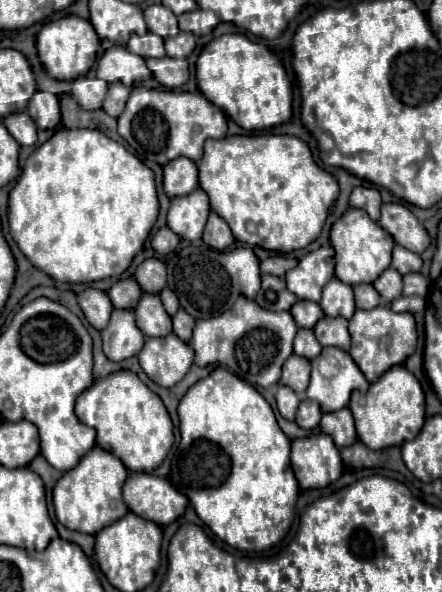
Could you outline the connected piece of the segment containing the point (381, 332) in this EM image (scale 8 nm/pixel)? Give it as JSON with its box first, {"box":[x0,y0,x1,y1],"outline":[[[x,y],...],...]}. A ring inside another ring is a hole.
{"box":[350,304,416,382],"outline":[[[380,304],[368,312],[356,310],[350,320],[350,336],[352,336],[350,356],[358,364],[368,382],[376,382],[388,368],[404,364],[404,360],[412,356],[416,350],[414,316],[408,312],[396,314],[390,310],[388,304]]]}

